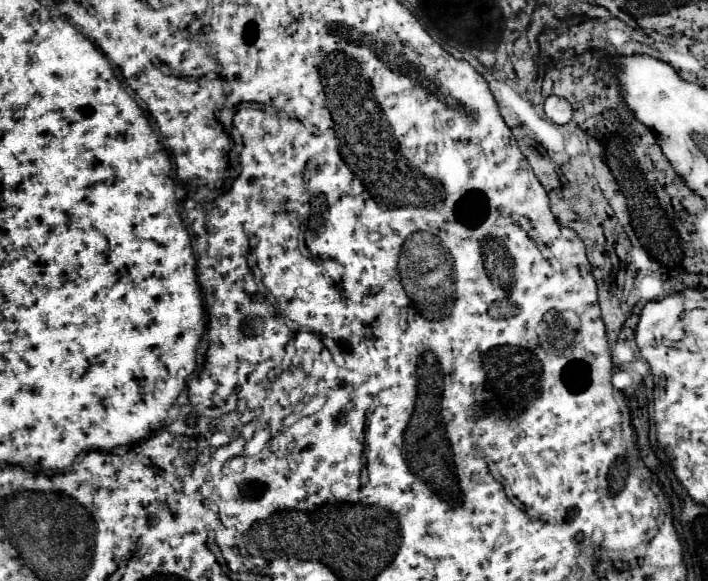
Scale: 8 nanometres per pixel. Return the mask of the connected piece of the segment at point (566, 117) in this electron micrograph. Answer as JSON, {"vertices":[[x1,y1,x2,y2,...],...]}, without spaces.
{"vertices":[[548,97,548,119,556,125,564,125,572,119,572,107,562,97]]}

